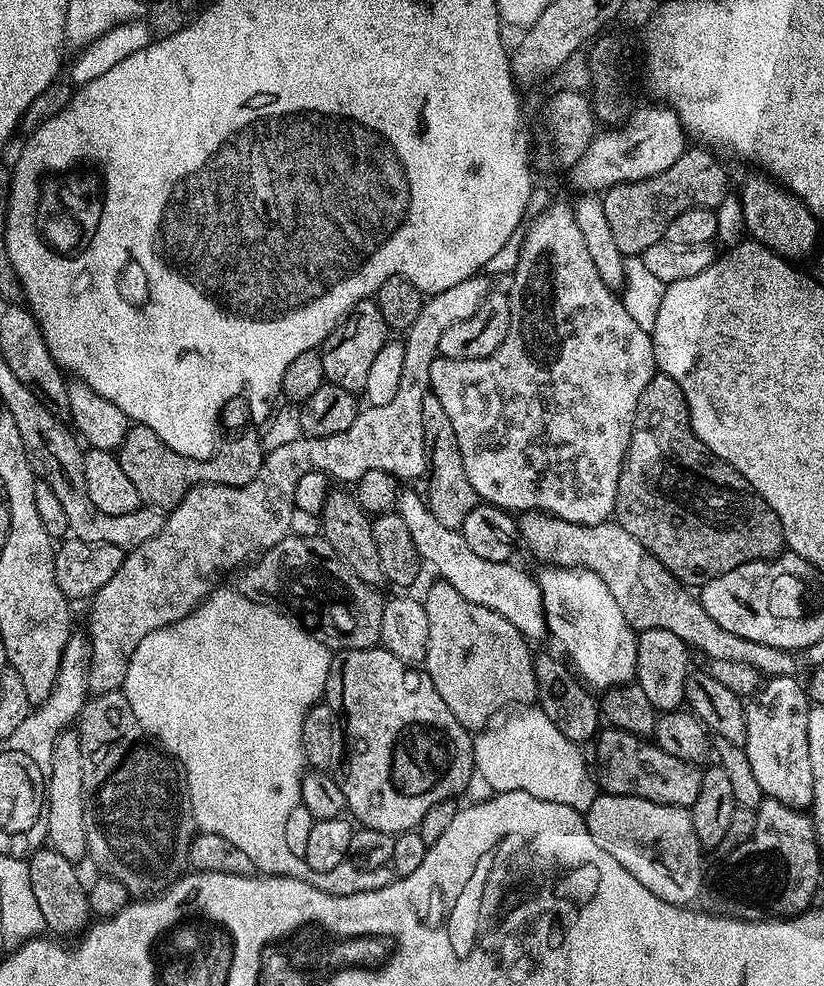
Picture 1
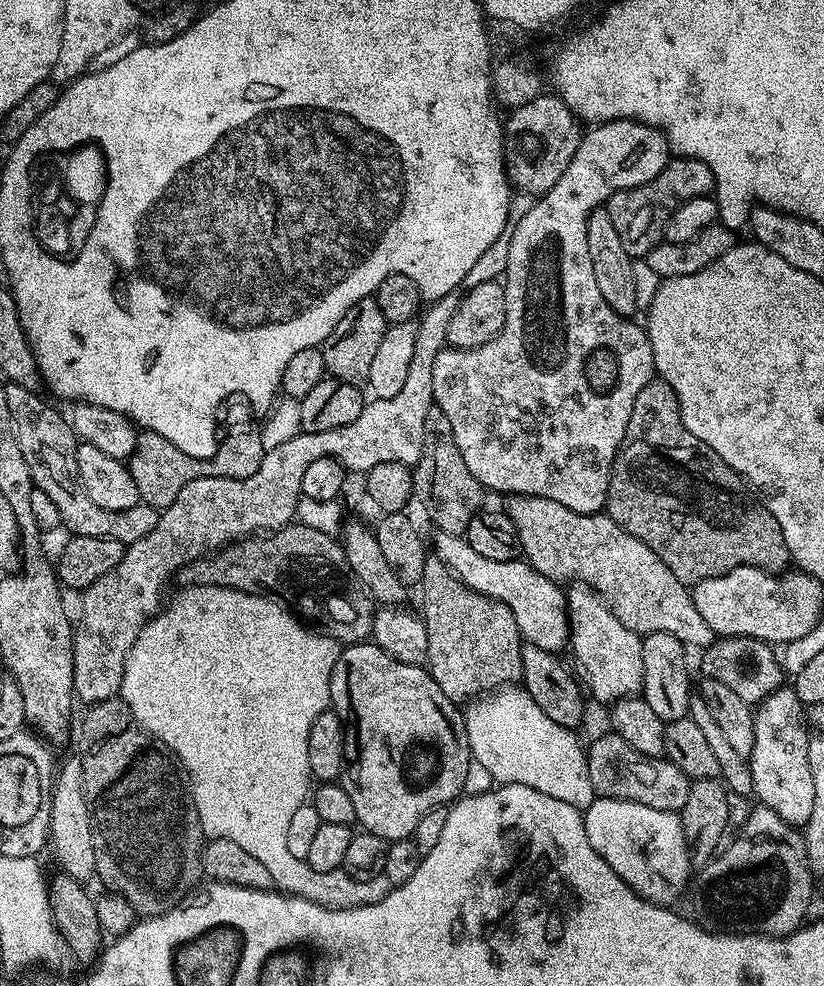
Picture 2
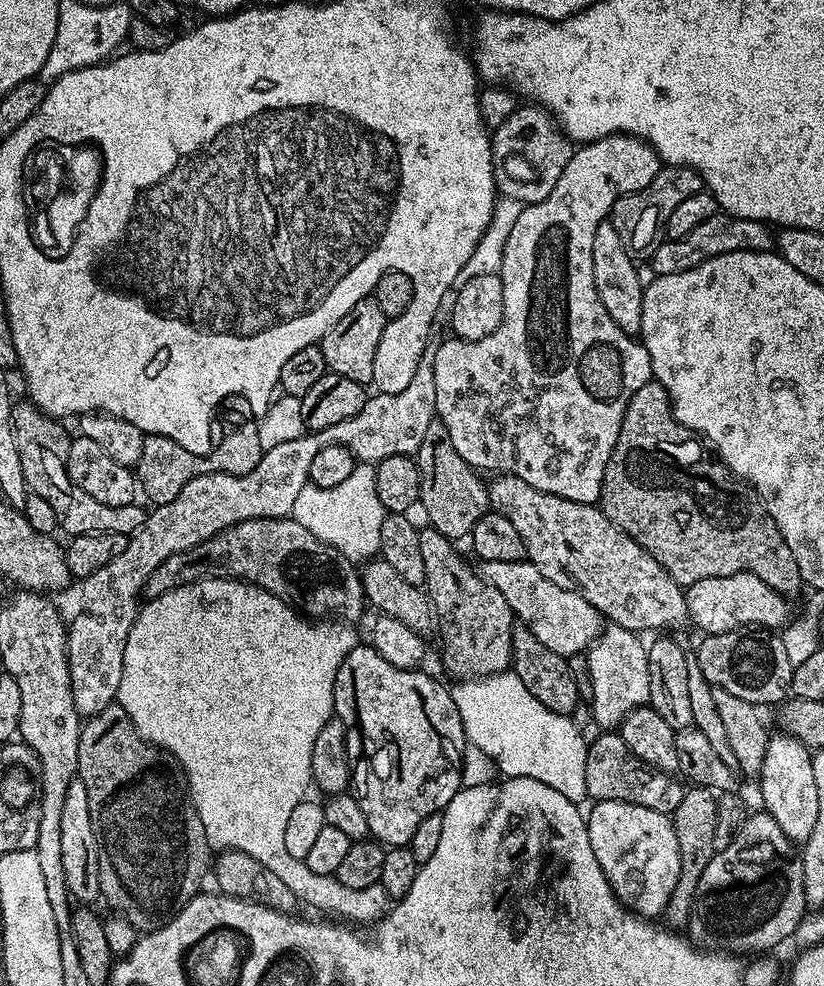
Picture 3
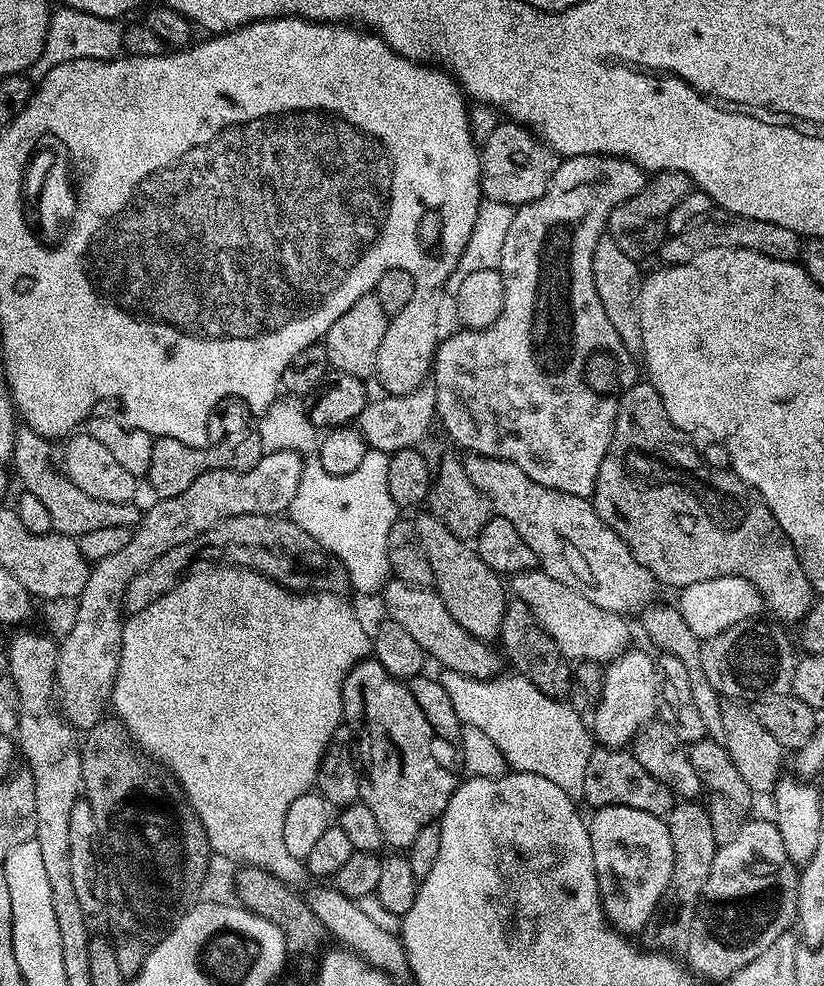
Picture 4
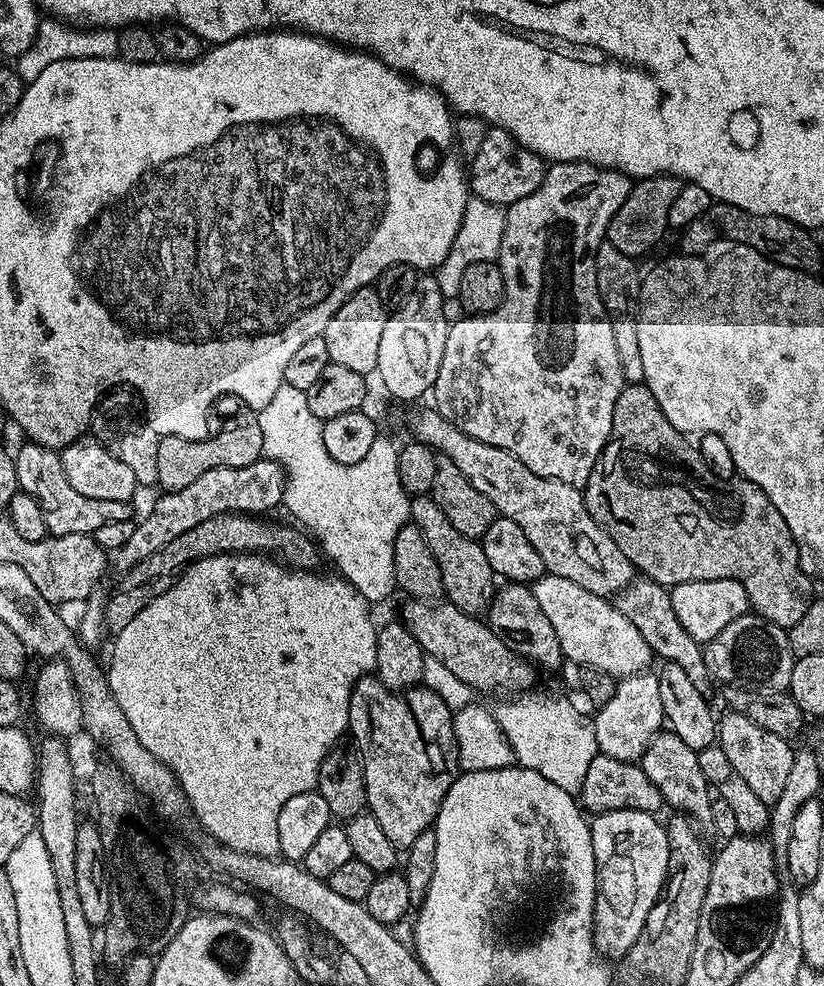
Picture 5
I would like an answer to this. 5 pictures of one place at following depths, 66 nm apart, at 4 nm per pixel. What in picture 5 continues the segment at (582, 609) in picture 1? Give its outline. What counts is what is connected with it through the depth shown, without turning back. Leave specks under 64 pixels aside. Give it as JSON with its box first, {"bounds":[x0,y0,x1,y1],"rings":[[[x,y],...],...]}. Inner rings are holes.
{"bounds":[594,670,665,761],"rings":[[[643,670],[623,677],[616,685],[616,693],[598,708],[594,716],[597,746],[599,751],[610,758],[639,761],[656,733],[665,723],[659,675]]]}

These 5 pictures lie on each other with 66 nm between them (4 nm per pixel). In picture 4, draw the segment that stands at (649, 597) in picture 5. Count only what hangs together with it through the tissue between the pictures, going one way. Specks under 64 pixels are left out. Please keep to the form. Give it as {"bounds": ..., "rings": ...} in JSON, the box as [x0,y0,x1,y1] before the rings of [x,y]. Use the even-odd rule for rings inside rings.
{"bounds":[638,602,723,737],"rings":[[[653,602],[639,613],[638,621],[644,627],[644,632],[648,635],[648,640],[656,648],[661,648],[661,653],[679,658],[682,666],[686,666],[686,670],[690,674],[690,690],[694,693],[694,702],[698,706],[704,731],[709,737],[723,737],[722,730],[722,697],[718,690],[714,690],[714,685],[706,678],[706,669],[702,666],[702,650],[700,649],[701,641],[694,634],[694,630],[690,630],[690,626],[686,626],[686,618],[682,618],[679,607],[668,604],[660,604],[661,602]]]}

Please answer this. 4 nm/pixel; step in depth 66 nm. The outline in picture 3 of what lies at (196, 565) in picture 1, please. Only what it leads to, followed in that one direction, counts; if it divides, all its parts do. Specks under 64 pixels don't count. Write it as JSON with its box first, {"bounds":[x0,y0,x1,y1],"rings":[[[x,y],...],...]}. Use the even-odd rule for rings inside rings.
{"bounds":[68,346,437,718],"rings":[[[429,346],[422,354],[422,362],[418,362],[418,370],[414,370],[414,378],[410,378],[410,386],[398,394],[385,392],[373,395],[354,418],[346,422],[338,422],[338,426],[330,426],[330,430],[321,432],[305,431],[303,436],[290,442],[282,442],[278,446],[267,449],[263,458],[245,476],[235,476],[229,472],[211,472],[194,478],[194,482],[186,482],[178,493],[178,498],[171,502],[158,504],[144,517],[144,524],[132,536],[128,537],[126,550],[118,554],[118,558],[106,562],[102,570],[94,570],[94,574],[83,577],[80,584],[80,609],[76,617],[70,620],[68,629],[68,670],[72,683],[74,706],[81,717],[87,718],[106,710],[118,694],[118,686],[122,682],[122,658],[126,654],[126,642],[130,630],[136,621],[136,613],[142,607],[142,593],[150,574],[170,558],[170,554],[178,554],[182,550],[190,550],[202,542],[206,542],[214,534],[227,528],[233,528],[238,522],[247,520],[279,520],[287,517],[294,506],[294,498],[309,483],[308,471],[314,462],[314,454],[331,444],[340,444],[349,448],[352,455],[360,462],[375,462],[391,456],[412,456],[422,446],[422,438],[426,438],[426,429],[430,422],[437,419],[436,399],[434,398],[434,354],[435,347]]]}

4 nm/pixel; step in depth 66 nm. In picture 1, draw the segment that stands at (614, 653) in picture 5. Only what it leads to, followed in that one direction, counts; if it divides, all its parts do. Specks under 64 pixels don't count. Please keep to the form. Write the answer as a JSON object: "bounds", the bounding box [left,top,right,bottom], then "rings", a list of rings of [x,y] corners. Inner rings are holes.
{"bounds":[398,491,547,642],"rings":[[[401,491],[398,496],[398,511],[403,522],[409,527],[410,536],[421,559],[438,572],[441,579],[454,586],[464,598],[484,605],[488,609],[502,614],[515,629],[530,642],[547,637],[544,603],[539,581],[524,570],[518,568],[513,561],[506,563],[487,561],[481,558],[470,546],[457,528],[443,526],[434,514],[430,514],[425,497],[416,492]]]}

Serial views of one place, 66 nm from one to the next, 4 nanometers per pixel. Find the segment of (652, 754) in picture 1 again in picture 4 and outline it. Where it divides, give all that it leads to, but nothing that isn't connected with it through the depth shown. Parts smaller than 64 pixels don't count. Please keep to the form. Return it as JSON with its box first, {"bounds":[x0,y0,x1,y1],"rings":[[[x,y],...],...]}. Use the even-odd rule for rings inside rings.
{"bounds":[585,747,677,818],"rings":[[[593,747],[586,767],[585,801],[592,803],[593,809],[606,806],[630,806],[634,810],[646,810],[661,818],[667,817],[668,811],[677,804],[677,797],[672,789],[667,788],[631,751],[624,748]]]}

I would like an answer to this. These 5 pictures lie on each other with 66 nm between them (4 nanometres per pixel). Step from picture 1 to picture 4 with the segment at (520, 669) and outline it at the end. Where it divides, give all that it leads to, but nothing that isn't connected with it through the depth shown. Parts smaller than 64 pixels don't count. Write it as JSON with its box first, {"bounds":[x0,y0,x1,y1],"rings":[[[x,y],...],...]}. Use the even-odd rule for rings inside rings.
{"bounds":[415,511,508,641],"rings":[[[421,511],[420,517],[415,517],[416,533],[420,545],[426,550],[426,558],[430,562],[432,584],[434,591],[442,598],[446,610],[471,636],[479,640],[495,641],[500,635],[502,618],[508,605],[506,584],[501,573],[490,570],[486,562],[477,554],[475,547],[467,540],[459,540],[431,512]]]}

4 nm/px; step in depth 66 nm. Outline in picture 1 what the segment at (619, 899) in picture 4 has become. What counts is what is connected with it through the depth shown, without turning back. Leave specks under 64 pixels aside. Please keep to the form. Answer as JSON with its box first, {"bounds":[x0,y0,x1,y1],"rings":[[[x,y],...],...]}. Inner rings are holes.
{"bounds":[586,794,706,906],"rings":[[[600,794],[587,810],[586,819],[594,842],[598,842],[610,858],[622,862],[650,894],[658,894],[658,898],[681,906],[691,905],[692,899],[701,895],[706,879],[706,852],[700,847],[698,834],[694,834],[689,809],[666,806],[637,796]]]}

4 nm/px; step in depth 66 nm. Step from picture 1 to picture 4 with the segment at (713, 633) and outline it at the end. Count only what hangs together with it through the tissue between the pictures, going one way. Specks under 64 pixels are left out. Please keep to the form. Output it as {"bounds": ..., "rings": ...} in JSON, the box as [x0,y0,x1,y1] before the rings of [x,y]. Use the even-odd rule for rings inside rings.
{"bounds":[463,453,657,618],"rings":[[[469,453],[463,461],[470,480],[491,502],[493,511],[506,518],[506,522],[514,522],[518,534],[526,538],[526,546],[534,550],[538,568],[551,578],[584,595],[596,606],[616,612],[625,618],[635,617],[657,599],[657,580],[652,577],[650,570],[646,570],[646,566],[642,566],[642,562],[638,562],[638,558],[634,558],[626,542],[622,542],[622,538],[618,538],[618,534],[614,534],[614,530],[610,530],[610,526],[606,526],[602,518],[598,518],[596,508],[587,497],[566,494],[565,491],[542,486],[541,483],[534,482],[520,466],[515,466],[506,459]]]}

